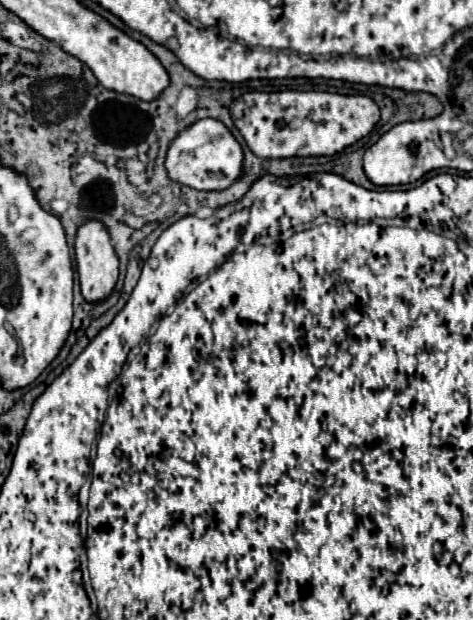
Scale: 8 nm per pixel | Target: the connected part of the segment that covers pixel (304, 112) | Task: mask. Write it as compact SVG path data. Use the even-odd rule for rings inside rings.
M280 91L244 93L234 105L236 129L246 139L252 153L272 157L312 157L334 155L366 137L380 119L378 105L364 95L341 95L324 91Z

